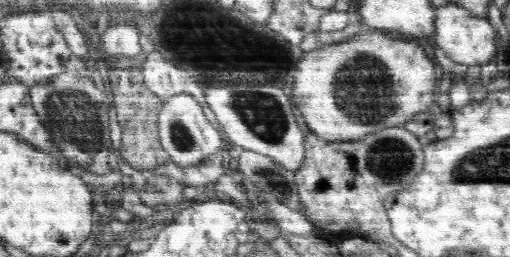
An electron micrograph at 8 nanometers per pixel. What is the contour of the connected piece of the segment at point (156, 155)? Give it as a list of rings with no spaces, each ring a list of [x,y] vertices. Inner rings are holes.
[[[141,69],[106,70],[107,90],[113,95],[112,105],[116,108],[118,124],[121,128],[122,145],[119,152],[132,168],[146,172],[156,169],[170,159],[170,154],[161,145],[158,134],[158,114],[163,103],[156,94],[146,88]]]

